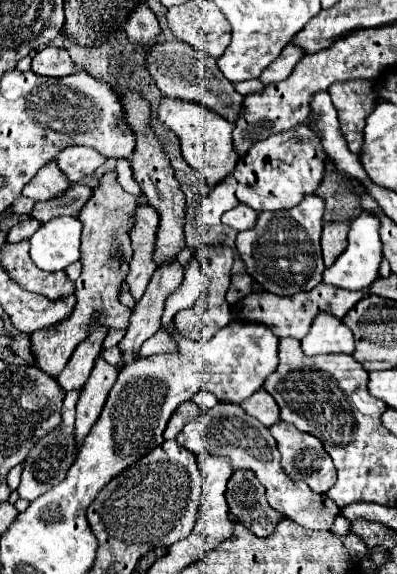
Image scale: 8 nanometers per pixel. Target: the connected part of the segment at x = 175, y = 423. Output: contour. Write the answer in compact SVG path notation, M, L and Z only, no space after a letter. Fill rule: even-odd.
M193 400L183 402L183 406L179 406L179 408L175 410L175 414L171 416L171 420L169 420L169 424L167 424L163 436L165 436L167 440L175 440L175 438L179 436L181 428L183 428L189 420L199 418L199 416L201 416L201 408L199 408Z

